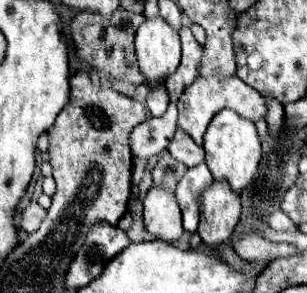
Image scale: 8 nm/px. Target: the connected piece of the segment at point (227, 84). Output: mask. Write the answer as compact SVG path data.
M196 77L196 81L186 87L184 93L180 95L177 107L179 110L178 126L182 127L188 135L192 135L196 145L202 145L202 135L206 133L206 127L212 121L212 117L226 107L238 109L238 115L242 115L246 119L264 119L266 117L264 97L256 89L252 89L250 85L240 81L240 77L230 77L224 81L220 81L220 77Z

